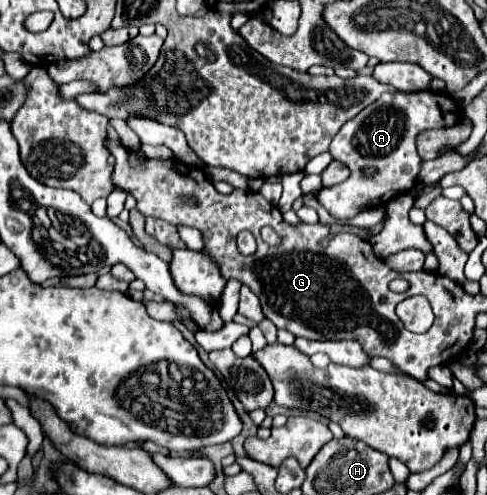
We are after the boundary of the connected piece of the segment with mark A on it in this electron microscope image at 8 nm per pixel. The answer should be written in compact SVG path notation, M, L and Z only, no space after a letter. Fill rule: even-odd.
M419 91L419 93L385 93L373 107L365 107L359 115L347 121L333 137L329 153L335 161L349 167L351 175L335 187L327 187L317 195L317 201L341 219L355 217L357 213L385 205L397 193L407 193L417 179L421 159L417 155L415 137L419 131L449 127L459 121L459 107L447 93ZM373 167L375 175L367 177L363 169Z

